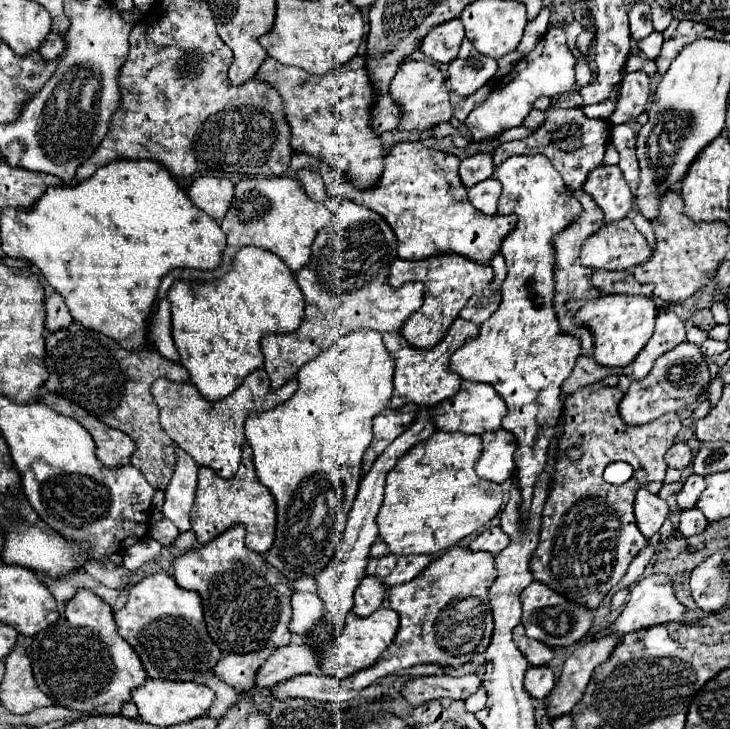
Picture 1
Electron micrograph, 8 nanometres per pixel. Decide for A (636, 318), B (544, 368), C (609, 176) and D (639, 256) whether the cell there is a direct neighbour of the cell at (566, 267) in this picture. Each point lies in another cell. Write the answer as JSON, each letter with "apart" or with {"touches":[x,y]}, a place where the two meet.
{"A":{"touches":[585,324]},"B":{"touches":[554,277]},"C":{"touches":[595,203]},"D":{"touches":[581,248]}}

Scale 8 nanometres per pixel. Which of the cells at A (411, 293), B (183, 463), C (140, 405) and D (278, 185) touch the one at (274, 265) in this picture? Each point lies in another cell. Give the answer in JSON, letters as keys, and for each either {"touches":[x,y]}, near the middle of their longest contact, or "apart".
{"A":{"touches":[285,332]},"B":"apart","C":{"touches":[186,370]},"D":{"touches":[266,250]}}

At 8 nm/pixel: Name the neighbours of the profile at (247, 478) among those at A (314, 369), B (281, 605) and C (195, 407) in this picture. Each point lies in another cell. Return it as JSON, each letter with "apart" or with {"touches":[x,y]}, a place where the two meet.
{"A":{"touches":[268,490]},"B":{"touches":[244,538]},"C":{"touches":[223,476]}}

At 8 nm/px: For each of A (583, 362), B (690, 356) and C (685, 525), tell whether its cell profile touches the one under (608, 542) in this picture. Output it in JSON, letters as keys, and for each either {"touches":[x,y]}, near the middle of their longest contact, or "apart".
{"A":{"touches":[576,390]},"B":{"touches":[639,424]},"C":"apart"}

